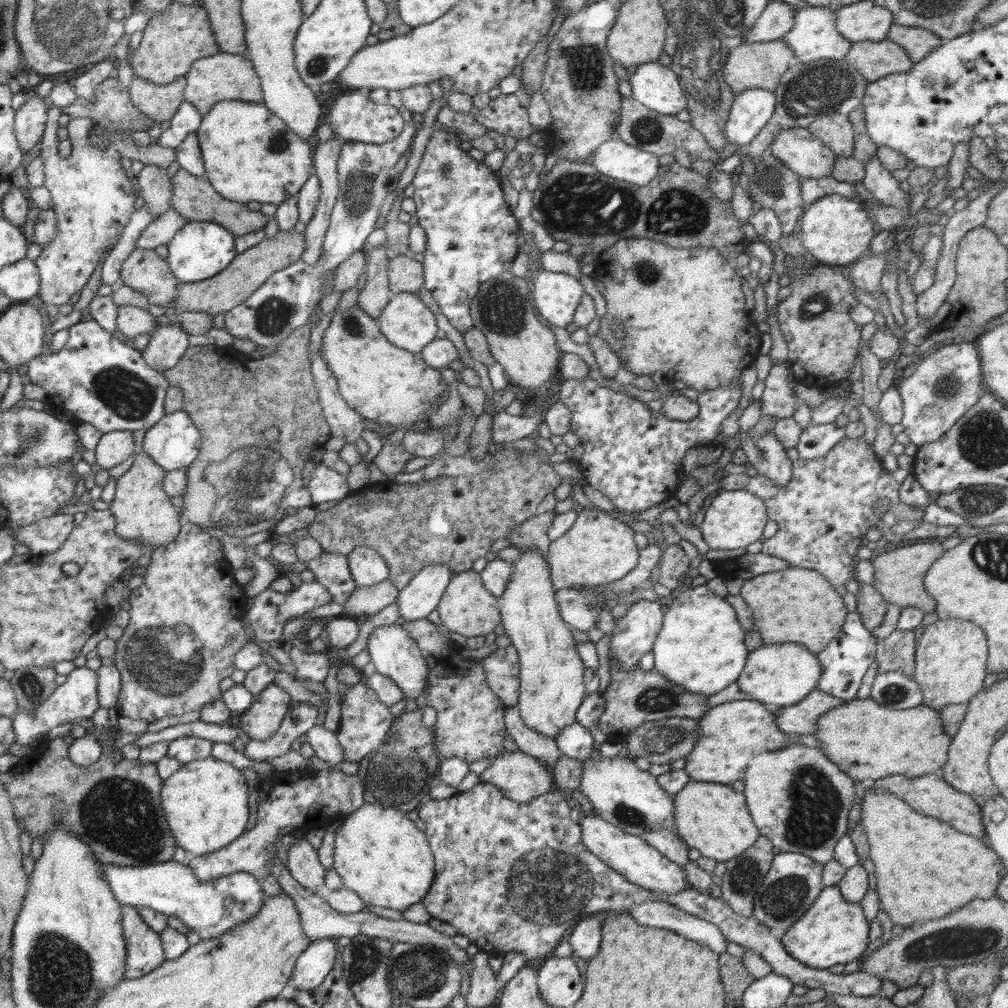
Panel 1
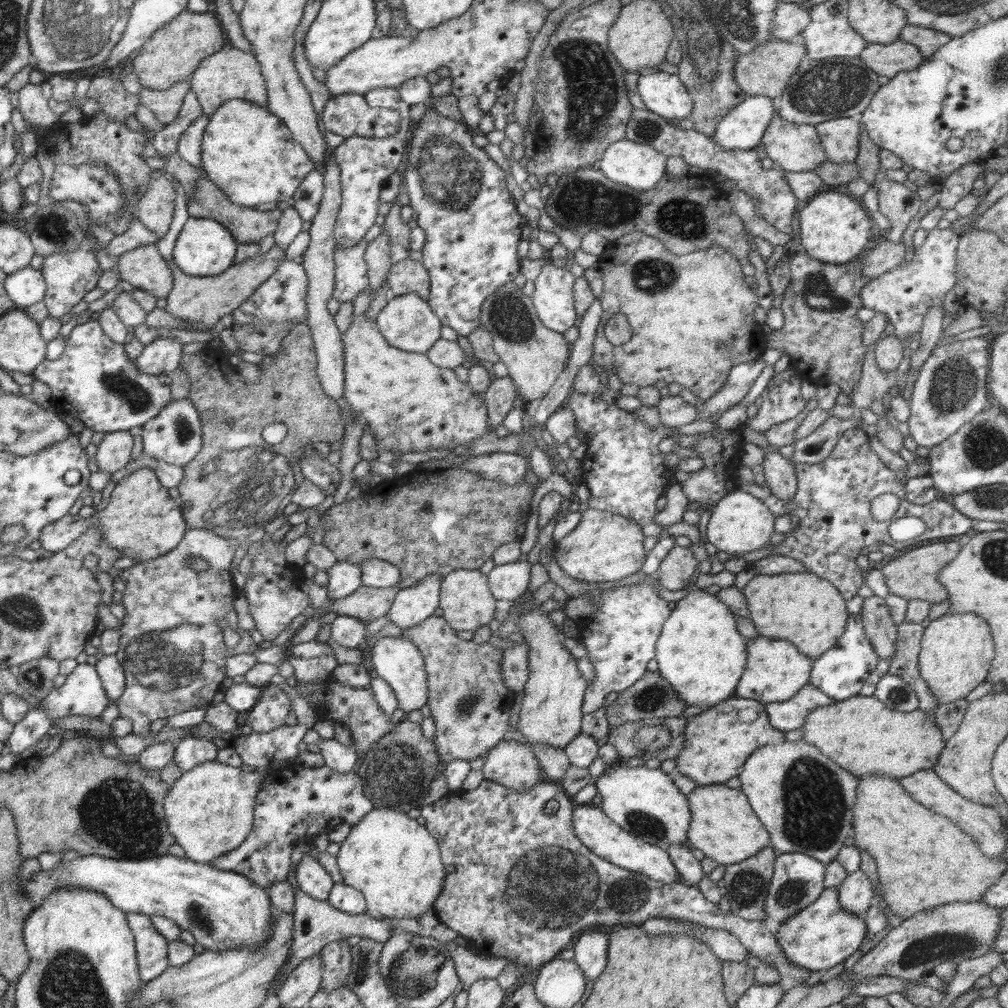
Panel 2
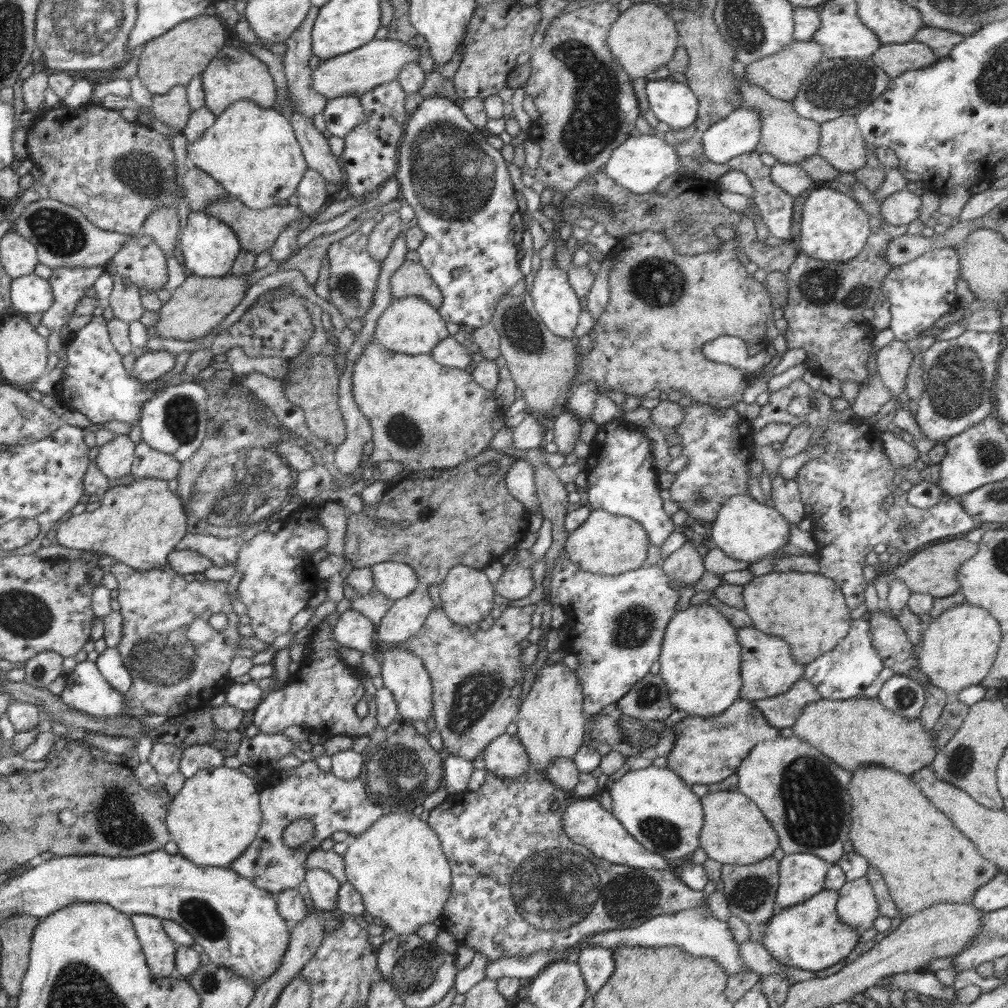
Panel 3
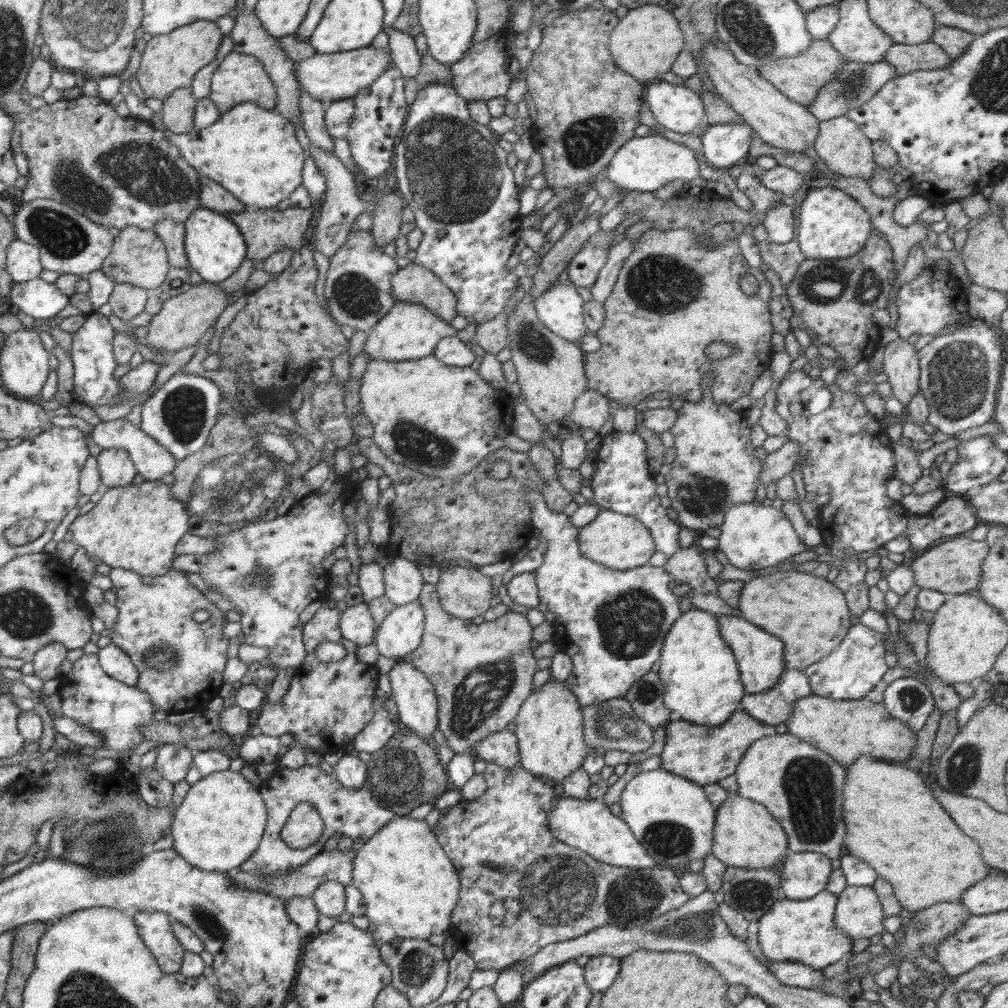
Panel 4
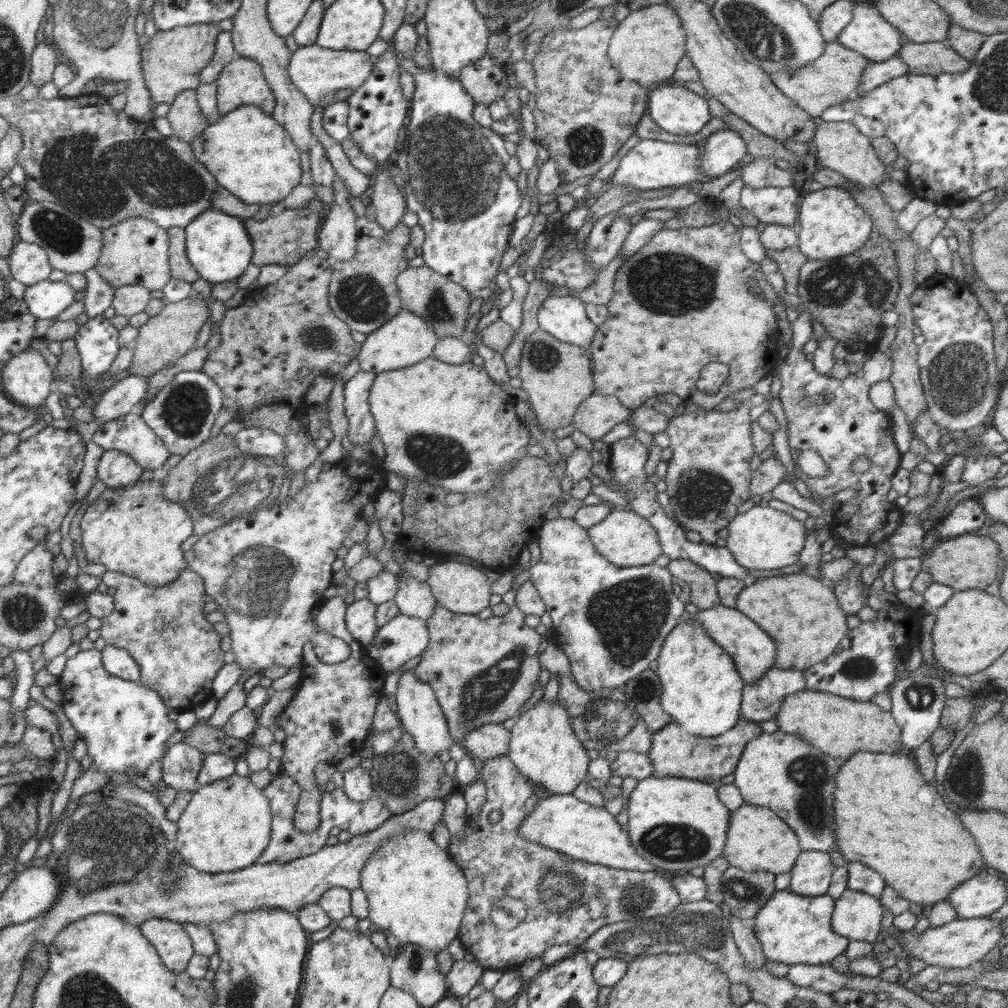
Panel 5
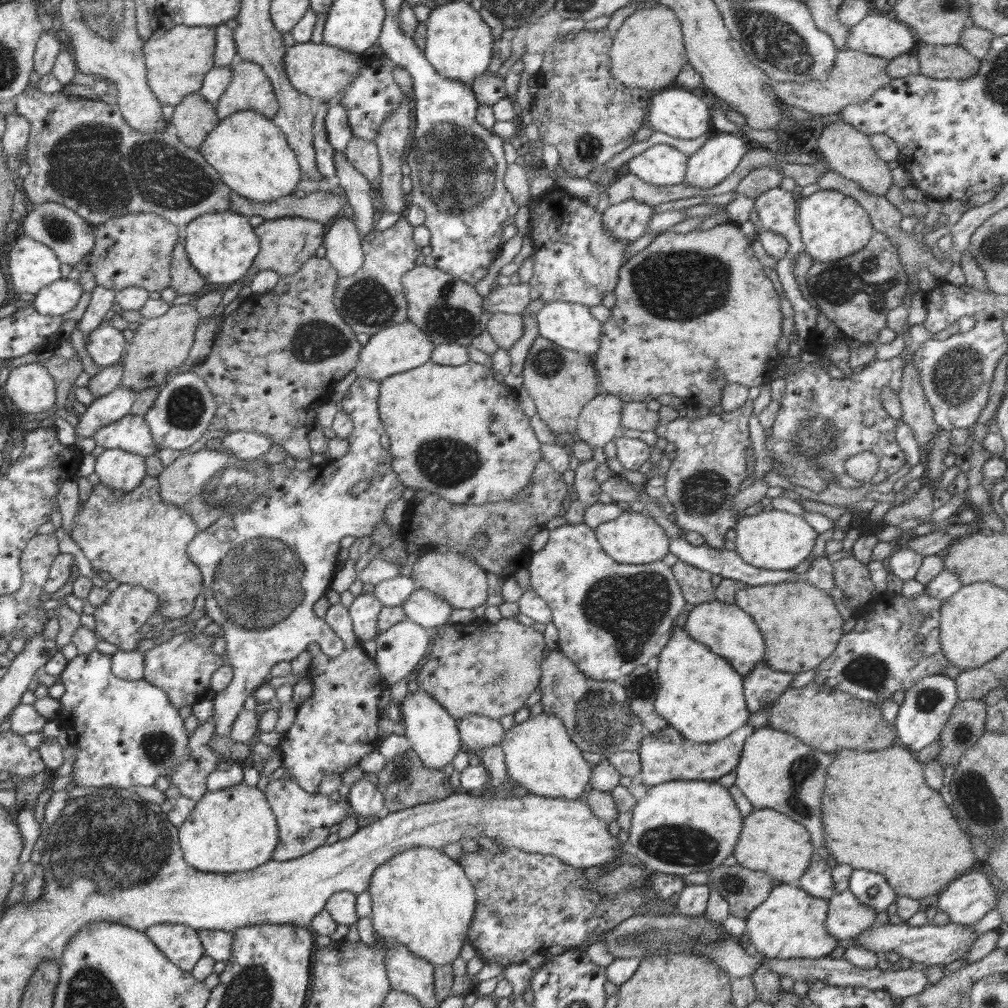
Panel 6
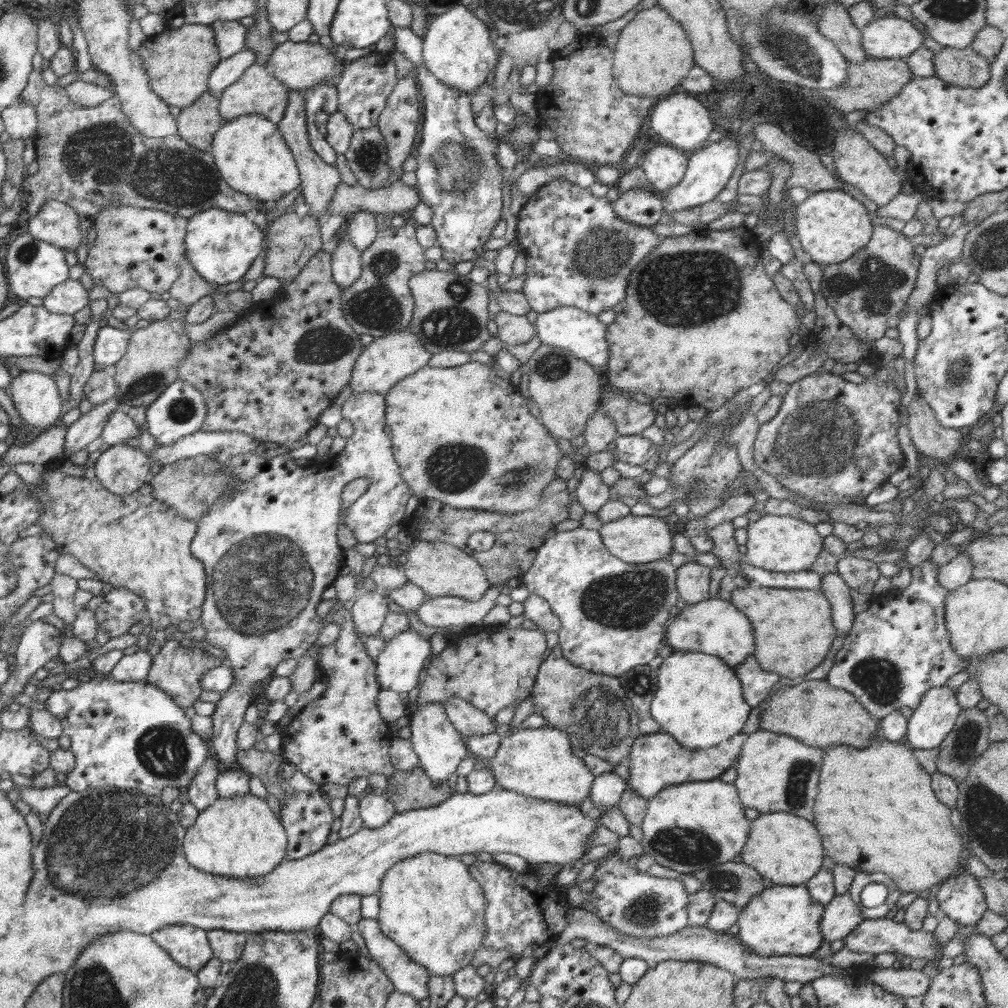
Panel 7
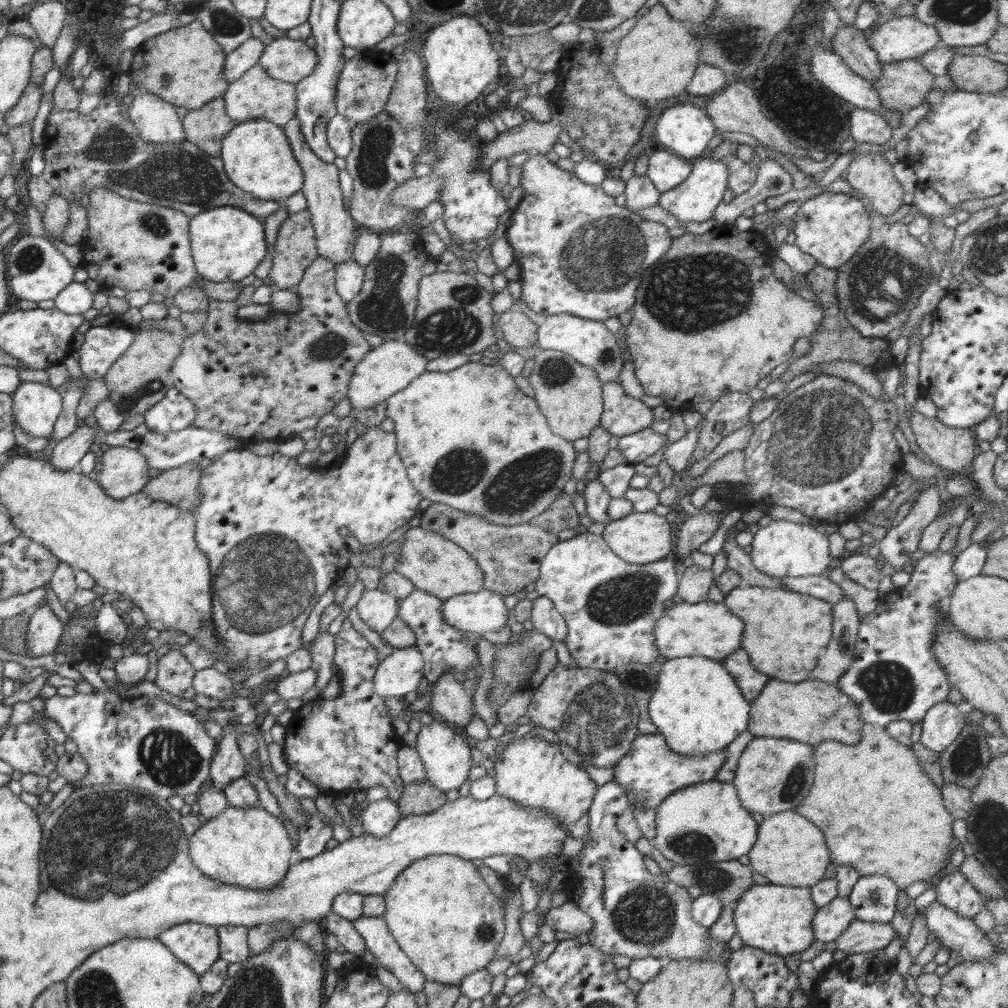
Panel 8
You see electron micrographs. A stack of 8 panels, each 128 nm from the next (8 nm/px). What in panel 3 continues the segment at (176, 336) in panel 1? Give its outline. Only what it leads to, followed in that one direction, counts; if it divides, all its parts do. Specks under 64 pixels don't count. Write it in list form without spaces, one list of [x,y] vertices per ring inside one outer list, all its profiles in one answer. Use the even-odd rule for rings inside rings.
[[[150,350],[136,359],[134,369],[129,374],[140,384],[157,381],[172,370],[175,361],[173,352]]]

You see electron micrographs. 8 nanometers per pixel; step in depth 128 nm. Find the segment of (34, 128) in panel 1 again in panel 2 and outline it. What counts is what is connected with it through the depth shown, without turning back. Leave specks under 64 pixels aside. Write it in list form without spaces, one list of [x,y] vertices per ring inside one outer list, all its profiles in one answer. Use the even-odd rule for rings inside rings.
[[[27,83],[18,91],[18,110],[22,113],[26,124],[40,127],[40,129],[50,129],[52,125],[59,121],[59,115],[50,110],[48,101],[42,95],[41,83]]]

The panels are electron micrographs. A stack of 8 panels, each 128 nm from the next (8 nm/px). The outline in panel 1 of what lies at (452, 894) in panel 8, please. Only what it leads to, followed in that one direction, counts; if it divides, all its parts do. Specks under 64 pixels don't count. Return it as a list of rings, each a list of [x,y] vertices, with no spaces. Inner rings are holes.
[[[365,802],[356,812],[344,817],[335,832],[333,860],[333,869],[342,878],[343,886],[356,892],[366,905],[378,908],[404,912],[412,904],[422,902],[434,882],[434,855],[425,832],[394,807],[383,808],[382,805]]]

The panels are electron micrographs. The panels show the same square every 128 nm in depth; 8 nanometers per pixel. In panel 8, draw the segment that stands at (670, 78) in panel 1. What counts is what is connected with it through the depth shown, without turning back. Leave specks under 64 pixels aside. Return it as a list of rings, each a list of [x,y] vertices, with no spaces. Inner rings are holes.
[[[686,102],[665,108],[656,122],[656,138],[659,147],[672,152],[675,156],[694,160],[706,155],[708,142],[714,138],[717,129],[702,108]]]

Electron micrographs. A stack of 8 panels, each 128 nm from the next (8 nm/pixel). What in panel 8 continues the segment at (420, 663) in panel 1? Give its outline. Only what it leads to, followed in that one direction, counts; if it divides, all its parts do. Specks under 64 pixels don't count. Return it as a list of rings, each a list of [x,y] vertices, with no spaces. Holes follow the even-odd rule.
[[[436,716],[436,722],[423,725],[417,734],[416,753],[425,766],[426,778],[438,790],[446,793],[448,790],[459,790],[468,780],[472,768],[472,754],[463,736],[456,734],[456,729]]]

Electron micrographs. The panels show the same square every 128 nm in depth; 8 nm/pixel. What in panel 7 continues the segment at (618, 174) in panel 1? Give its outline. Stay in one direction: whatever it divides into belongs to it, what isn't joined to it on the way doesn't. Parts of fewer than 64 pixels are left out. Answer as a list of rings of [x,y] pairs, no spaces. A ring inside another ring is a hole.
[[[661,143],[656,148],[645,150],[638,166],[644,170],[655,191],[667,192],[683,180],[688,162],[687,153]]]

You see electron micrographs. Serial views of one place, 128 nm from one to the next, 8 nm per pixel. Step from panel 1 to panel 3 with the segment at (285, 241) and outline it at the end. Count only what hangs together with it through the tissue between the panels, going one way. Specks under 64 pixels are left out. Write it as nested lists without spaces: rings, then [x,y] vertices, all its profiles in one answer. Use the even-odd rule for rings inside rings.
[[[194,274],[188,276],[185,282],[171,293],[171,298],[159,310],[160,319],[154,325],[158,336],[182,340],[182,342],[205,337],[240,304],[249,289],[246,286],[249,276],[236,277],[232,274],[217,278],[198,277]]]

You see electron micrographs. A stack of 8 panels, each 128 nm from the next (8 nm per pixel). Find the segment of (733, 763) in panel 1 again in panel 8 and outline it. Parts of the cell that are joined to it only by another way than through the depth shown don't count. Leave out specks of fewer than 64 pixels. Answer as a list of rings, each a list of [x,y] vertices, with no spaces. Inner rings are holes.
[[[639,733],[632,742],[630,751],[614,766],[613,780],[624,788],[630,804],[641,808],[658,808],[672,792],[713,780],[726,759],[725,748],[704,757],[678,755],[668,749],[663,739],[664,736],[659,733]]]

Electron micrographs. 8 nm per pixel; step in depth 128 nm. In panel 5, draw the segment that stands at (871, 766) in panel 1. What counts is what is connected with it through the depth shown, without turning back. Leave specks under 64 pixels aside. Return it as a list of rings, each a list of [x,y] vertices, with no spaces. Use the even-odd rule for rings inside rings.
[[[800,690],[784,697],[775,721],[780,731],[806,740],[820,752],[826,752],[834,758],[846,760],[858,751],[874,754],[905,751],[900,726],[891,712],[886,712],[872,701],[855,701],[832,693]]]

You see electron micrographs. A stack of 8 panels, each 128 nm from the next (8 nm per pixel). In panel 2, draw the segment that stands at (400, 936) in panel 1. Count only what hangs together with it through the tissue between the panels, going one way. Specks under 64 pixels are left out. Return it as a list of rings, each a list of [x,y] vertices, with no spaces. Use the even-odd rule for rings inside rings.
[[[295,890],[294,899],[294,926],[293,926],[293,938],[292,947],[288,951],[288,959],[286,963],[282,965],[274,986],[279,987],[281,982],[284,982],[288,978],[288,974],[306,958],[318,954],[329,942],[335,940],[347,939],[350,936],[360,936],[366,939],[372,939],[376,942],[384,944],[391,936],[392,932],[395,932],[394,928],[389,928],[382,922],[382,918],[373,915],[372,913],[360,913],[350,914],[343,910],[334,908],[328,902],[322,902],[322,900],[312,899],[301,890]],[[454,940],[446,944],[446,948],[450,951],[450,958],[454,961],[456,974],[459,976],[459,983],[464,985],[463,990],[468,990],[470,985],[478,979],[496,978],[500,972],[514,962],[510,959],[486,955],[476,954],[467,950],[464,946],[459,946]]]

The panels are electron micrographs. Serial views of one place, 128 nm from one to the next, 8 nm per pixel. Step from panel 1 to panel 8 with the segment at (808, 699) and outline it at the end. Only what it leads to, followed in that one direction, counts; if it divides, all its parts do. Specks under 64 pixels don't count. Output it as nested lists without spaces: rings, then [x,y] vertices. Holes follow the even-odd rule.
[[[738,650],[738,652],[732,652],[728,656],[724,657],[724,660],[720,661],[723,668],[728,670],[728,674],[736,680],[738,689],[744,694],[744,698],[748,702],[754,701],[760,691],[764,689],[764,686],[771,679],[770,677],[754,670],[748,662],[748,654]]]

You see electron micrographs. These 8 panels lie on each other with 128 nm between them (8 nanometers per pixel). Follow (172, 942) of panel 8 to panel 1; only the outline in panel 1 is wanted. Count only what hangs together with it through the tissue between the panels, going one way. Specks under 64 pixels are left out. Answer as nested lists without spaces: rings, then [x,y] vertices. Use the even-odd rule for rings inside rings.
[[[134,906],[121,907],[122,931],[126,939],[127,979],[142,978],[166,960],[160,935],[142,919]]]

